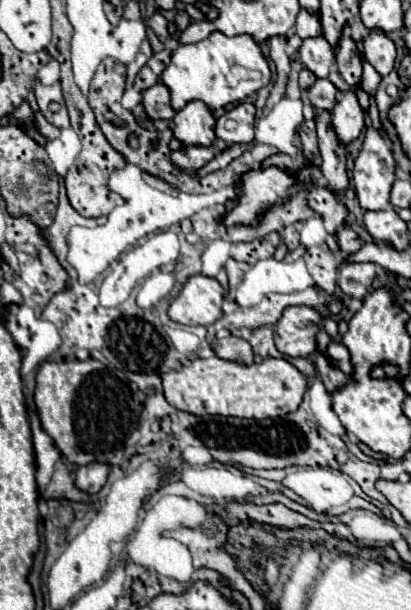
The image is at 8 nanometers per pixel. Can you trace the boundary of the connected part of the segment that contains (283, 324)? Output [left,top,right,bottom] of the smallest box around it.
[275,306,323,356]

